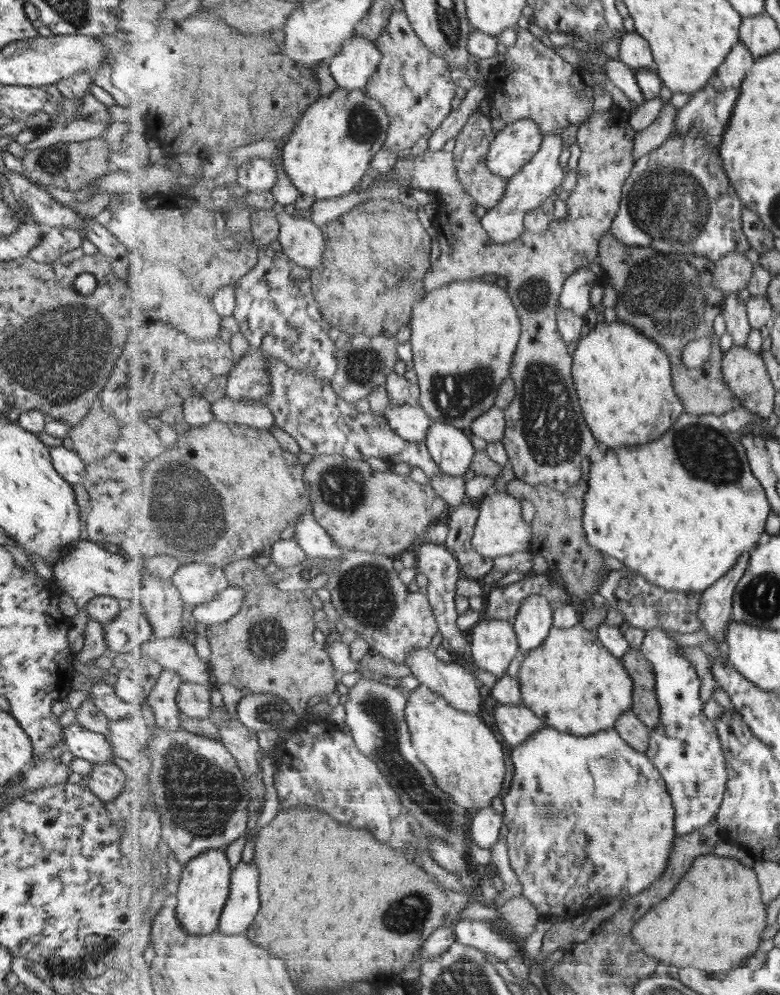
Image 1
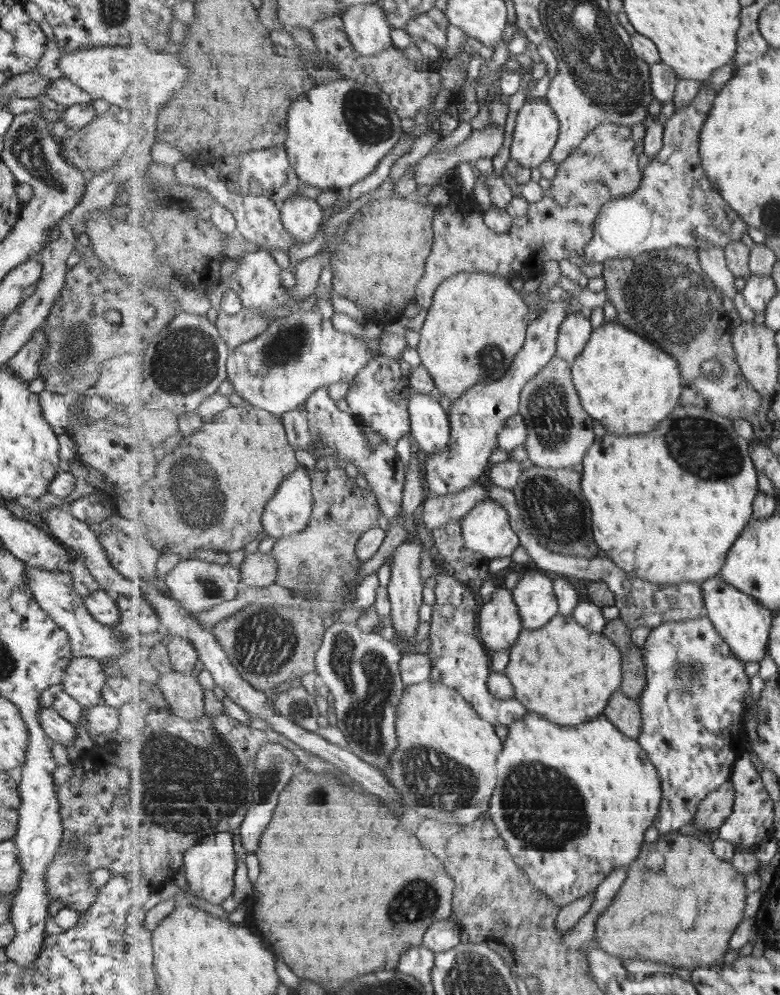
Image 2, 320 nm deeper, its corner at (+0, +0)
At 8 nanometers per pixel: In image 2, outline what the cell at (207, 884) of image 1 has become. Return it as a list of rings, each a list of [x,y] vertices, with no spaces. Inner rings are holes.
[[[232,832],[213,833],[191,847],[184,856],[185,872],[190,888],[199,896],[212,904],[219,904],[232,896],[235,890],[235,874],[237,874],[237,855],[233,848]]]

